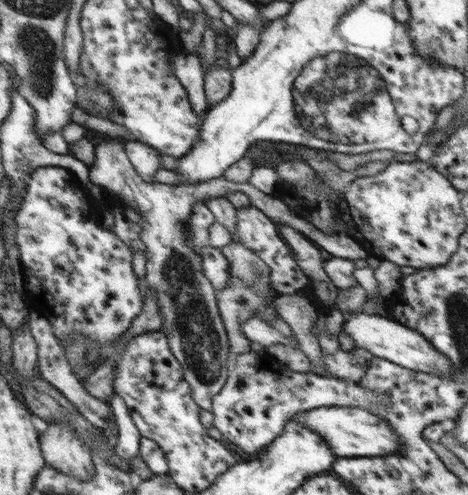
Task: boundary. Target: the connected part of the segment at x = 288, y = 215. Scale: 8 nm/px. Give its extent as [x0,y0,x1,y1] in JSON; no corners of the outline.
[87,141,369,410]

